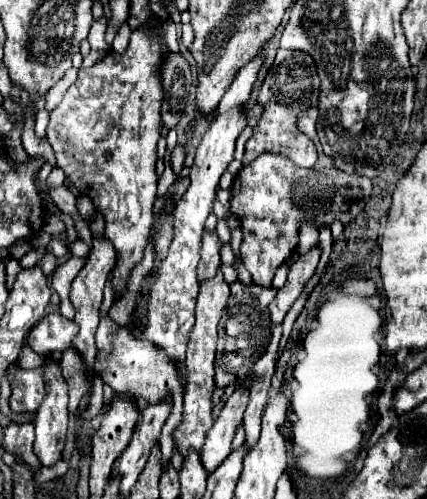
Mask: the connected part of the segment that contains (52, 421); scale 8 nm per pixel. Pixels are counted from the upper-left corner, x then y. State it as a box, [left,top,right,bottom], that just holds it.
[34,359,68,467]

